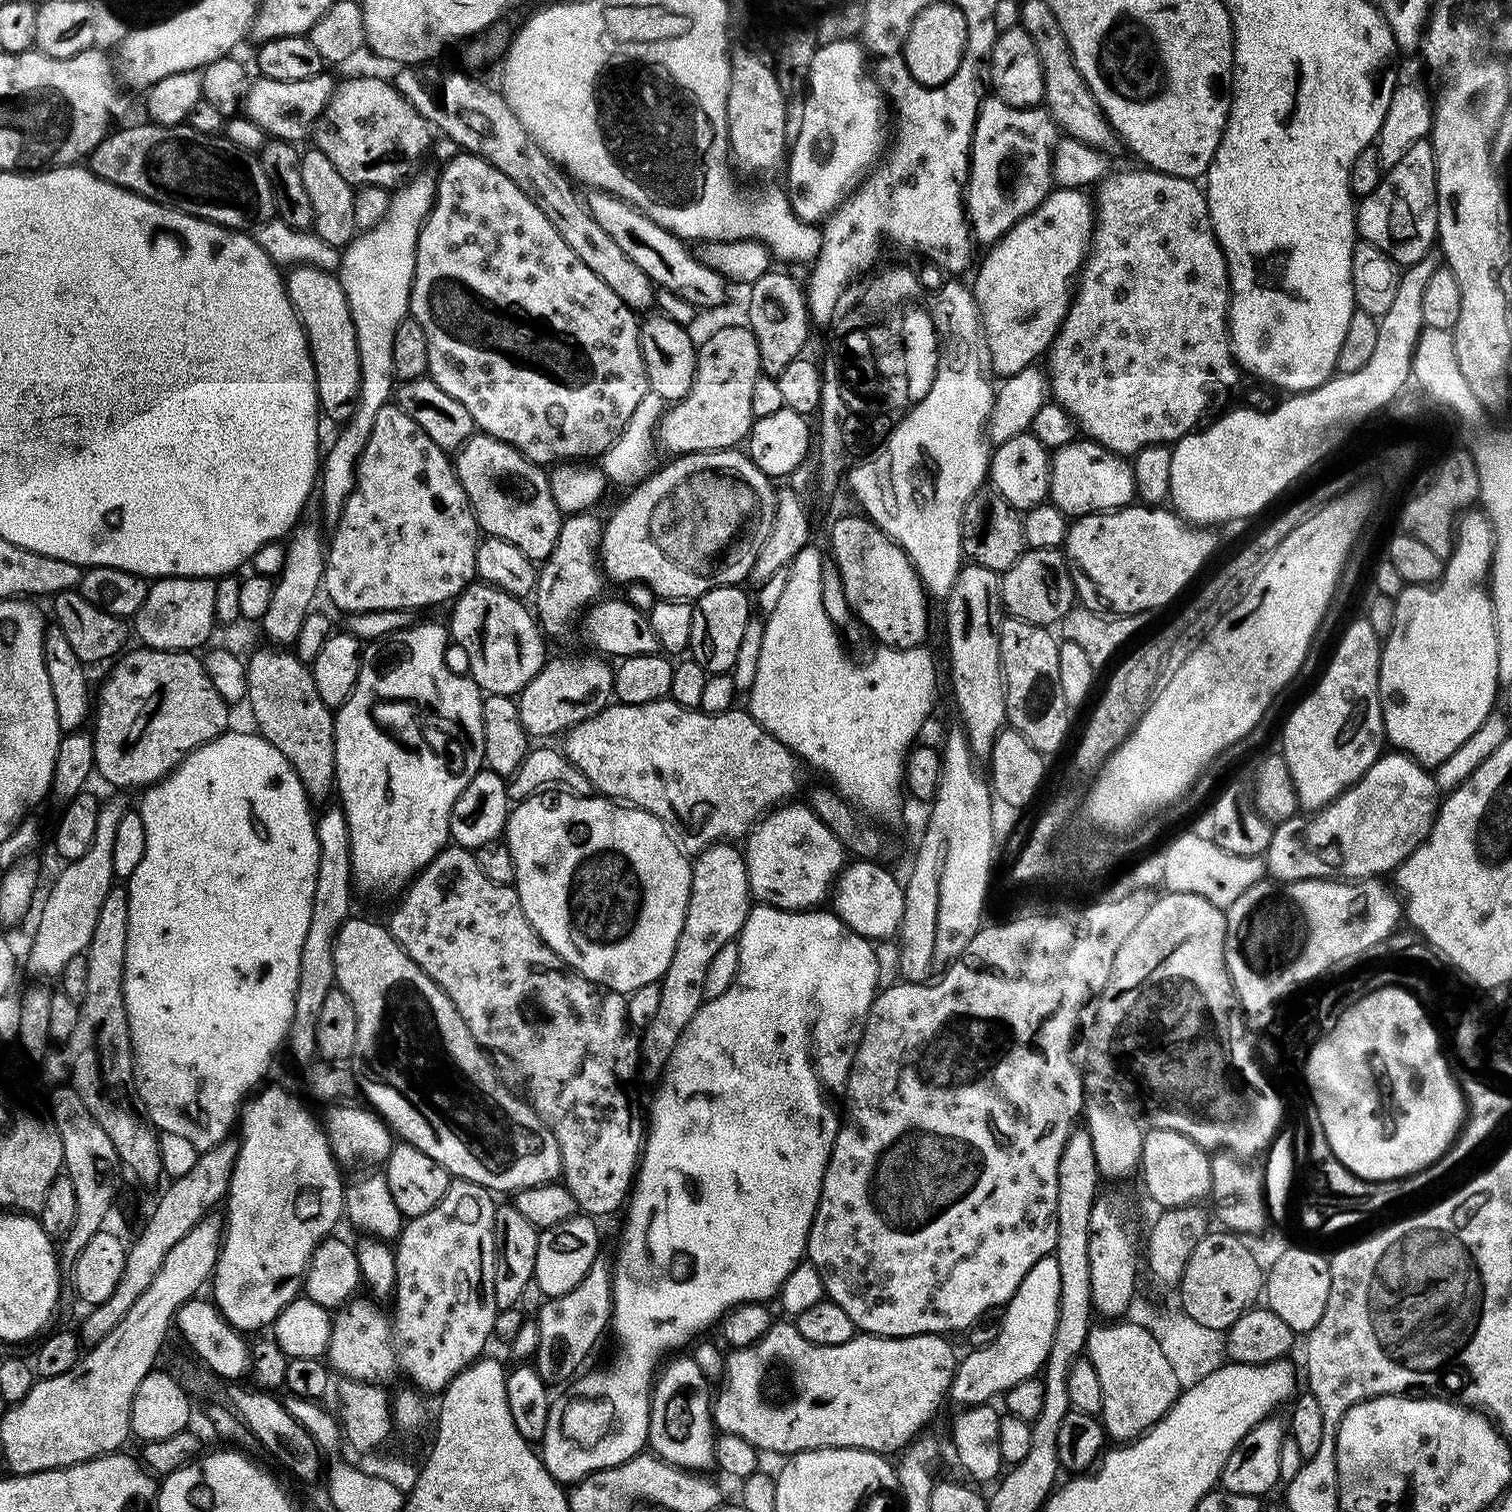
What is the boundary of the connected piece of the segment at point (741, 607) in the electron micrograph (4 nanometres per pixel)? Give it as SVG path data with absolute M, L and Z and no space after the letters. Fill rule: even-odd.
M727 584L695 597L692 604L688 652L690 658L698 662L698 666L702 666L706 673L731 673L734 658L738 658L738 646L742 642L742 634L746 630L750 615L748 596L744 590L743 587Z

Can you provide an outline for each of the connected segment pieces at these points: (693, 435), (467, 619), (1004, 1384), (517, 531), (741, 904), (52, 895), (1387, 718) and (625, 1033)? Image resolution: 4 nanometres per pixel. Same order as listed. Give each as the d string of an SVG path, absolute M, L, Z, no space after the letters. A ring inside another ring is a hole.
M728 324L710 333L696 353L696 373L690 390L660 417L659 447L661 444L677 457L689 452L723 452L743 445L754 419L750 410L752 387L761 374L758 342L747 326Z
M473 582L456 597L452 608L452 624L450 623L450 636L453 641L460 643L464 656L468 659L467 675L480 688L481 693L515 697L531 680L542 670L546 659L544 641L546 636L537 623L523 599L503 592L500 588L493 588L483 582Z
M1055 1255L1034 1262L1030 1274L1022 1278L1022 1286L1018 1286L1003 1309L1000 1333L995 1342L984 1348L972 1348L969 1356L957 1363L950 1389L950 1400L960 1404L956 1406L989 1403L993 1399L991 1396L999 1397L1018 1382L1033 1379L1043 1369L1048 1363L1048 1352L1058 1326L1060 1293L1061 1271Z
M478 432L455 453L456 478L476 515L481 533L512 543L533 562L543 562L558 542L562 513L554 502L548 472L509 444Z
M717 842L704 848L691 861L691 866L690 898L686 906L682 934L678 938L676 953L674 958L670 958L670 966L664 979L659 981L662 1006L650 1025L653 1046L667 1054L676 1051L677 1045L691 1026L692 1019L706 1003L706 969L710 967L714 954L718 954L722 946L733 943L739 937L750 911L748 871L744 865L743 851L735 843Z
M104 800L100 805L97 825L94 826L94 842L82 858L65 863L60 877L52 884L44 905L40 908L40 925L36 928L36 941L28 952L28 968L36 976L59 977L70 958L83 956L94 938L94 925L98 922L98 910L113 891L114 833L124 817L126 805L120 800Z
M1465 511L1459 517L1452 552L1446 557L1444 573L1439 580L1435 584L1407 585L1395 597L1393 628L1383 641L1380 654L1380 705L1387 743L1428 770L1446 762L1474 730L1490 719L1492 707L1498 704L1500 643L1488 585L1494 537L1488 517L1483 511L1474 511Z
M445 846L426 867L412 877L406 891L399 897L401 898L400 905L393 910L392 917L386 920L386 927L393 938L400 943L402 950L410 957L412 963L417 964L448 995L450 1002L454 1002L458 1014L468 1023L468 1028L477 1044L493 1053L505 1052L513 1057L521 1069L525 1068L528 1071L528 1076L532 1079L531 1103L543 1116L553 1131L554 1138L558 1141L558 1150L561 1151L562 1183L570 1190L577 1209L593 1218L608 1216L616 1211L619 1213L625 1207L631 1193L642 1155L642 1145L646 1139L644 1064L640 1061L640 1040L636 1037L637 1029L628 1020L628 1005L625 997L621 993L610 992L607 988L593 984L592 981L569 968L561 956L554 954L554 950L550 950L546 942L530 926L515 887L511 883L499 884L498 881L491 880L480 869L476 856L475 851L467 848Z

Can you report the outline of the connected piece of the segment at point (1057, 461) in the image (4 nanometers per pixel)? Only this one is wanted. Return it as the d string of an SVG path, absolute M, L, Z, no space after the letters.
M1087 438L1073 439L1071 444L1055 449L1050 456L1048 474L1048 494L1051 503L1068 518L1089 516L1092 512L1107 512L1127 508L1133 503L1136 495L1135 478L1132 465L1123 456L1115 456L1106 451L1101 444Z

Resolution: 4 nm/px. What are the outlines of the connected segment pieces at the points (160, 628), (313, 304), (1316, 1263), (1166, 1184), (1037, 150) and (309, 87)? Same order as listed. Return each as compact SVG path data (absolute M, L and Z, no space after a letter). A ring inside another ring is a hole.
M165 576L153 579L148 584L145 601L134 615L135 639L137 636L140 639L137 641L145 648L157 648L167 652L203 649L209 643L208 635L216 624L215 593L215 583L202 576Z
M308 264L293 267L289 272L292 273L287 273L284 289L288 292L290 302L296 311L296 317L300 319L300 324L308 339L308 353L312 356L312 365L316 375L316 399L320 401L320 411L332 420L348 421L352 417L352 411L355 410L359 394L359 356L354 322L350 314L350 306L346 302L346 294L340 285L339 275L323 268L312 268Z
M1288 1246L1285 1253L1282 1254L1282 1258L1276 1261L1272 1268L1267 1269L1262 1293L1266 1307L1274 1310L1274 1314L1278 1314L1278 1318L1282 1318L1282 1322L1286 1322L1286 1326L1290 1326L1293 1334L1307 1334L1310 1330L1314 1330L1314 1326L1318 1326L1318 1318L1322 1318L1322 1314L1326 1310L1326 1298L1330 1298L1329 1257L1316 1252L1320 1250L1313 1250L1308 1246L1301 1247Z
M1155 1126L1144 1132L1144 1148L1140 1151L1139 1171L1144 1171L1144 1188L1161 1209L1186 1207L1200 1202L1211 1190L1209 1153L1193 1140Z
M995 94L981 100L972 135L972 156L968 160L968 182L964 185L964 215L977 245L991 246L1001 240L1053 191L1052 153L1056 151L1057 139L1058 125L1047 107L1015 108Z
M328 74L302 78L301 81L279 81L263 75L257 79L249 83L248 92L244 95L243 115L248 116L250 122L262 126L265 137L289 142L301 142L307 136L309 139L316 119L330 102L337 85L337 81L331 80Z

